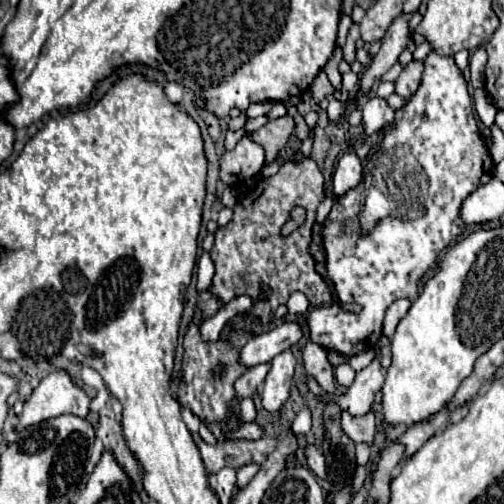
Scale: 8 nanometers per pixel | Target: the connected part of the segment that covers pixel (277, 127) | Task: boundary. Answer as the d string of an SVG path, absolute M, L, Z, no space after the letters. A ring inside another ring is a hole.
M284 115L280 119L274 119L274 121L268 121L264 127L260 127L258 131L250 133L250 137L264 147L264 151L268 153L266 161L272 163L276 159L276 155L280 153L280 149L286 145L288 137L292 135L294 131L294 121L292 117ZM276 153L276 155L274 155Z

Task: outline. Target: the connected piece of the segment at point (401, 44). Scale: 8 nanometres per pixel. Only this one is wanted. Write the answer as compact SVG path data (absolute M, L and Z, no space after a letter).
M402 13L398 19L392 21L392 25L388 27L384 39L382 39L382 47L378 51L378 55L374 57L374 61L370 63L370 67L364 71L360 83L362 83L362 91L368 91L372 87L372 83L376 79L380 79L382 73L386 73L400 57L400 53L408 47L410 41L410 19L414 17L414 13Z

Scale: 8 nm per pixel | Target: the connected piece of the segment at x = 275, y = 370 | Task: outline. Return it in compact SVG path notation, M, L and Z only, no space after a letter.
M282 351L272 359L272 369L266 375L262 389L262 407L270 413L278 413L290 397L290 387L294 379L296 359L290 351Z

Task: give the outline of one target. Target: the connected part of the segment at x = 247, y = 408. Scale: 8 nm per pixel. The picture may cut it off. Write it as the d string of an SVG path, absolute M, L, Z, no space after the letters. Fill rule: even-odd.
M244 397L244 399L240 401L240 421L250 423L250 421L254 421L254 417L256 417L254 401L252 401L252 397Z

